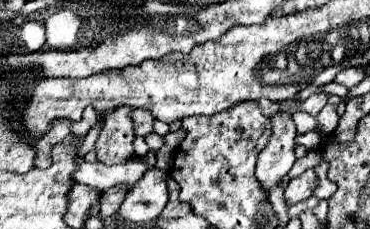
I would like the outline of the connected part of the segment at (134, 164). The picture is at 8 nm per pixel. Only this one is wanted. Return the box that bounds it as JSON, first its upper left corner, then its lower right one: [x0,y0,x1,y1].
[75,155,151,191]

